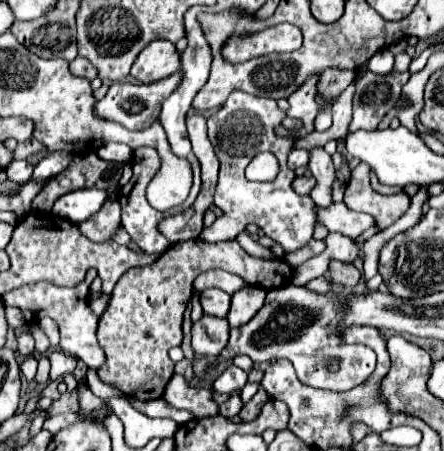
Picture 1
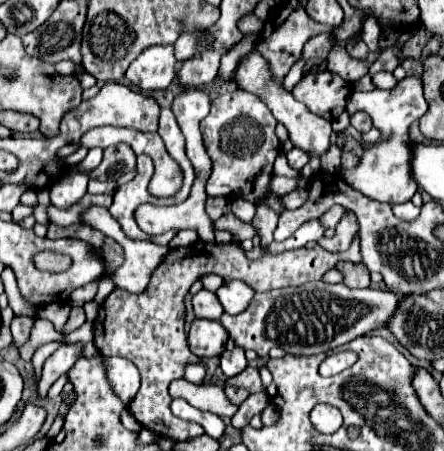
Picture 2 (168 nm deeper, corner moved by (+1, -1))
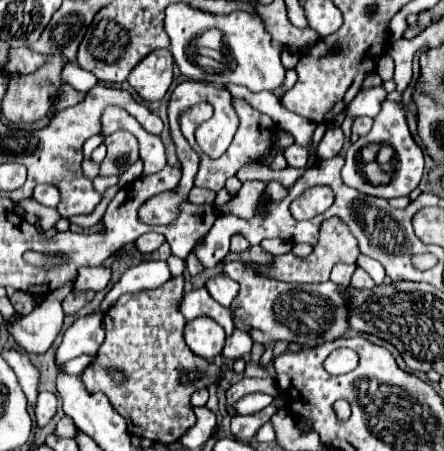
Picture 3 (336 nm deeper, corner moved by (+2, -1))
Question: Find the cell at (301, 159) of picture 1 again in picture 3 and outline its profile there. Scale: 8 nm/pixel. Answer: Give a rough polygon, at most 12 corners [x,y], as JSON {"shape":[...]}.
{"shape":[[297,145],[287,147],[289,167],[305,167],[307,149]]}

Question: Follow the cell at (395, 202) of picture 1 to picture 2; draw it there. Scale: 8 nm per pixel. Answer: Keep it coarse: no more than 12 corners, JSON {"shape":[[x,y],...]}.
{"shape":[[346,211],[336,225],[334,237],[320,239],[330,253],[350,249],[358,233],[358,217]]}

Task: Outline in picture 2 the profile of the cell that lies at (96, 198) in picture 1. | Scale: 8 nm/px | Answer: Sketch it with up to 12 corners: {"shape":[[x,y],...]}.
{"shape":[[74,173],[50,189],[52,205],[68,209],[86,193],[88,177]]}

